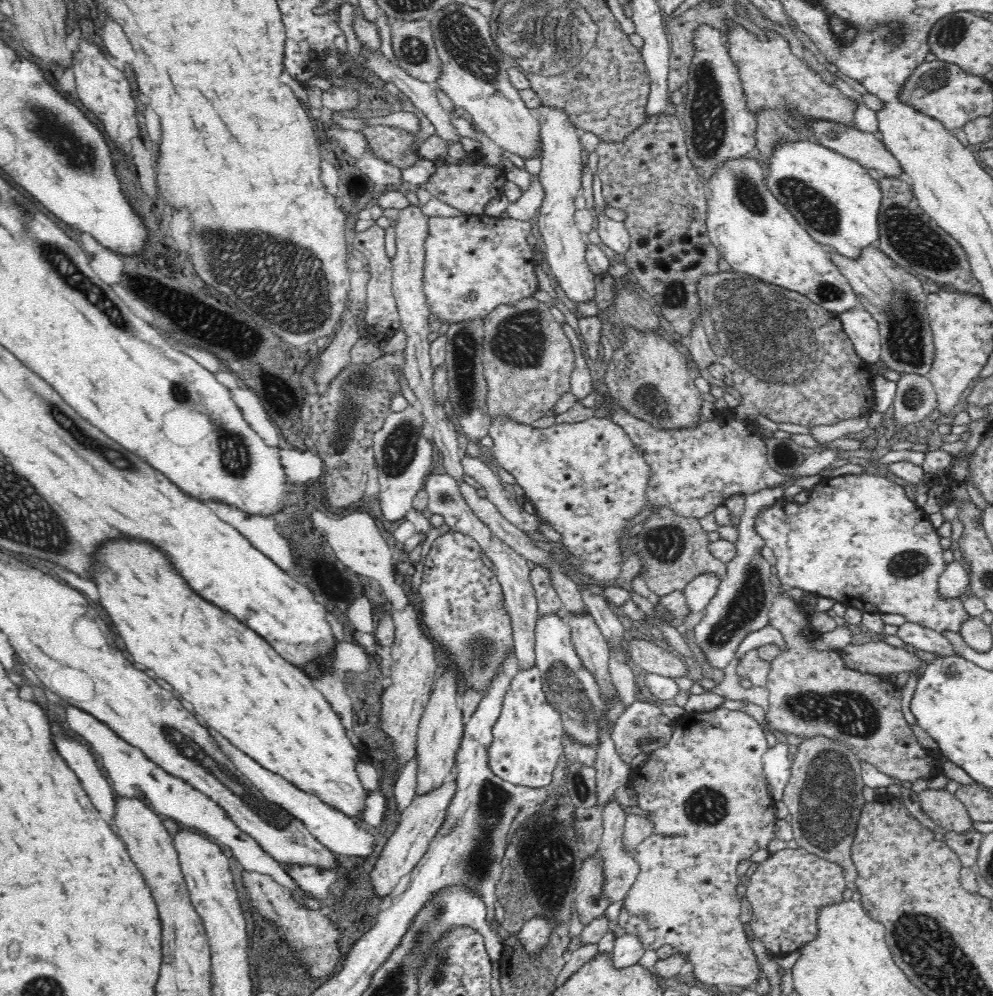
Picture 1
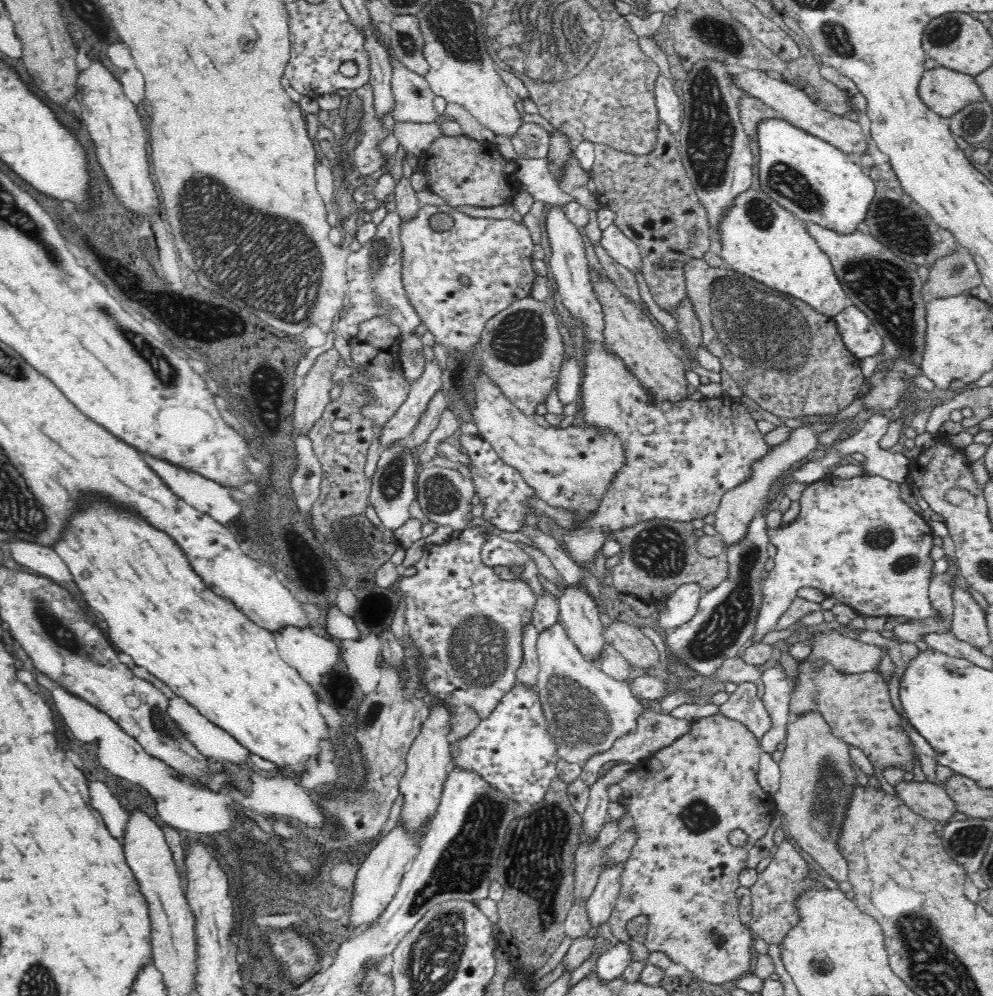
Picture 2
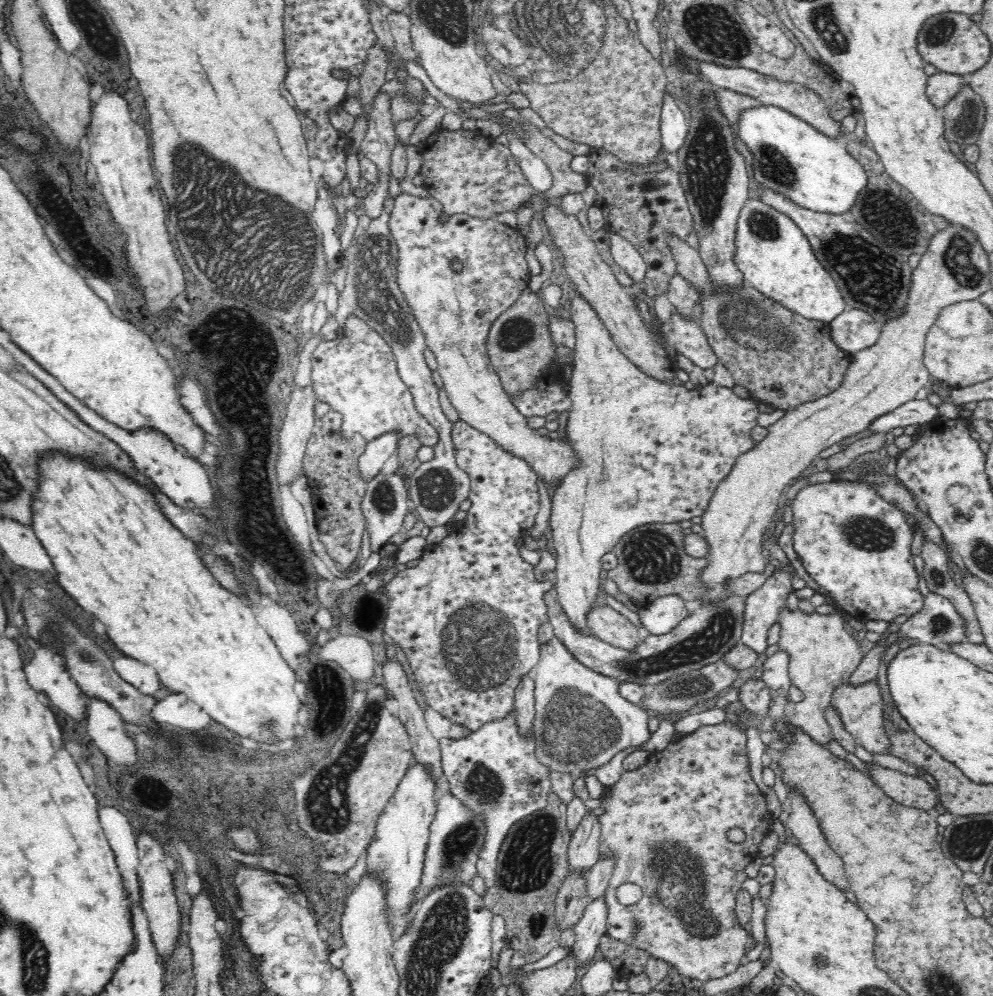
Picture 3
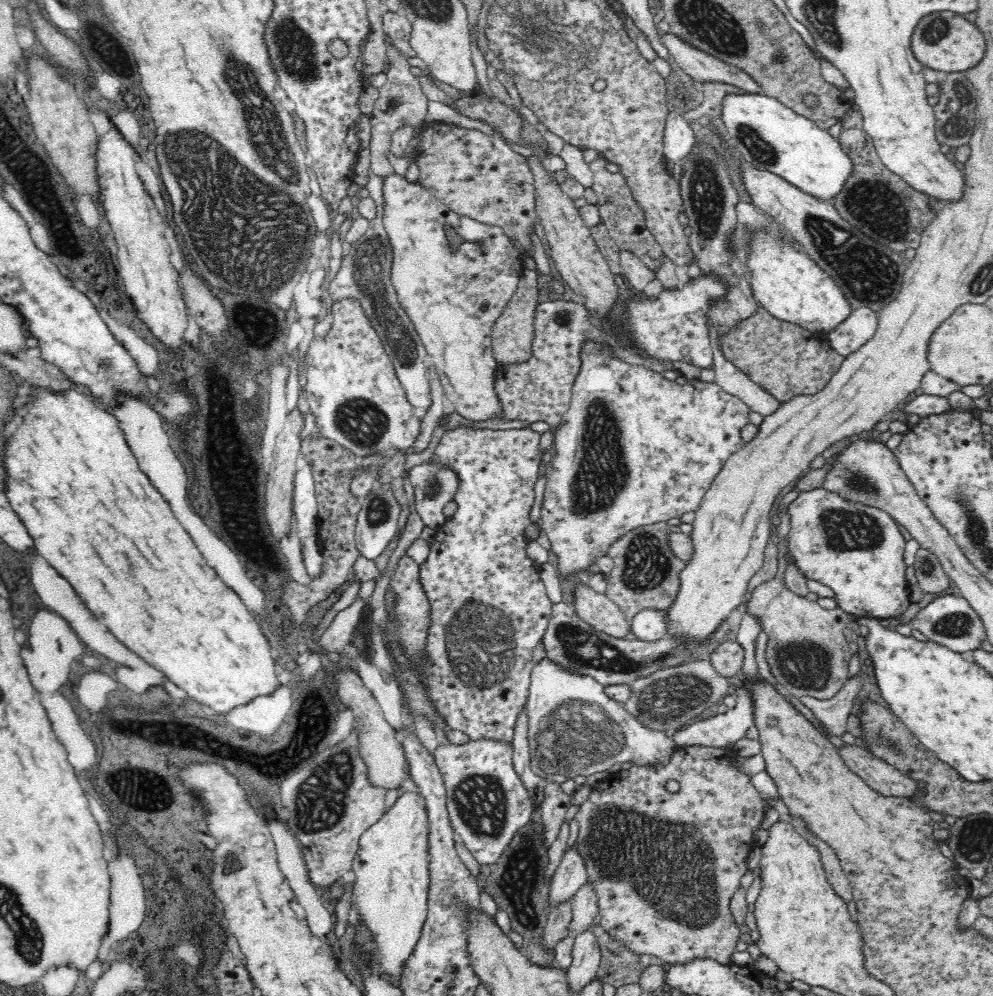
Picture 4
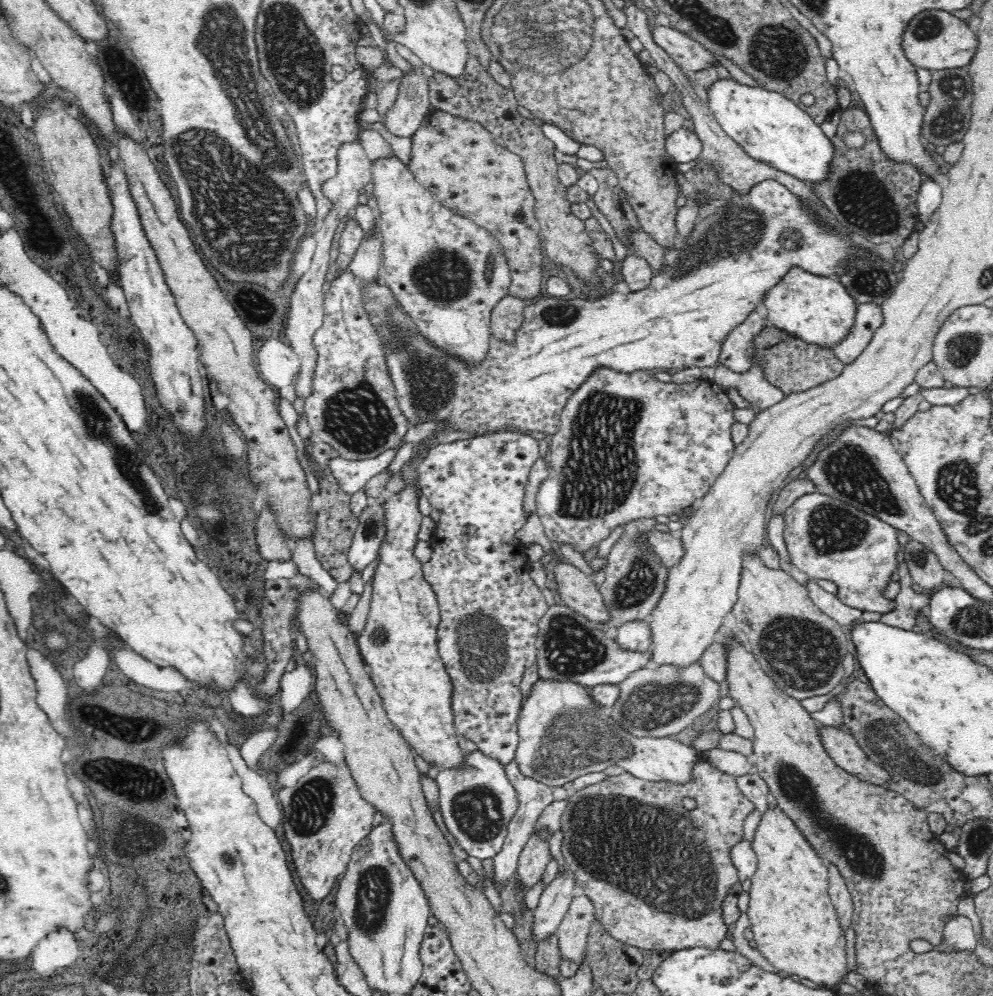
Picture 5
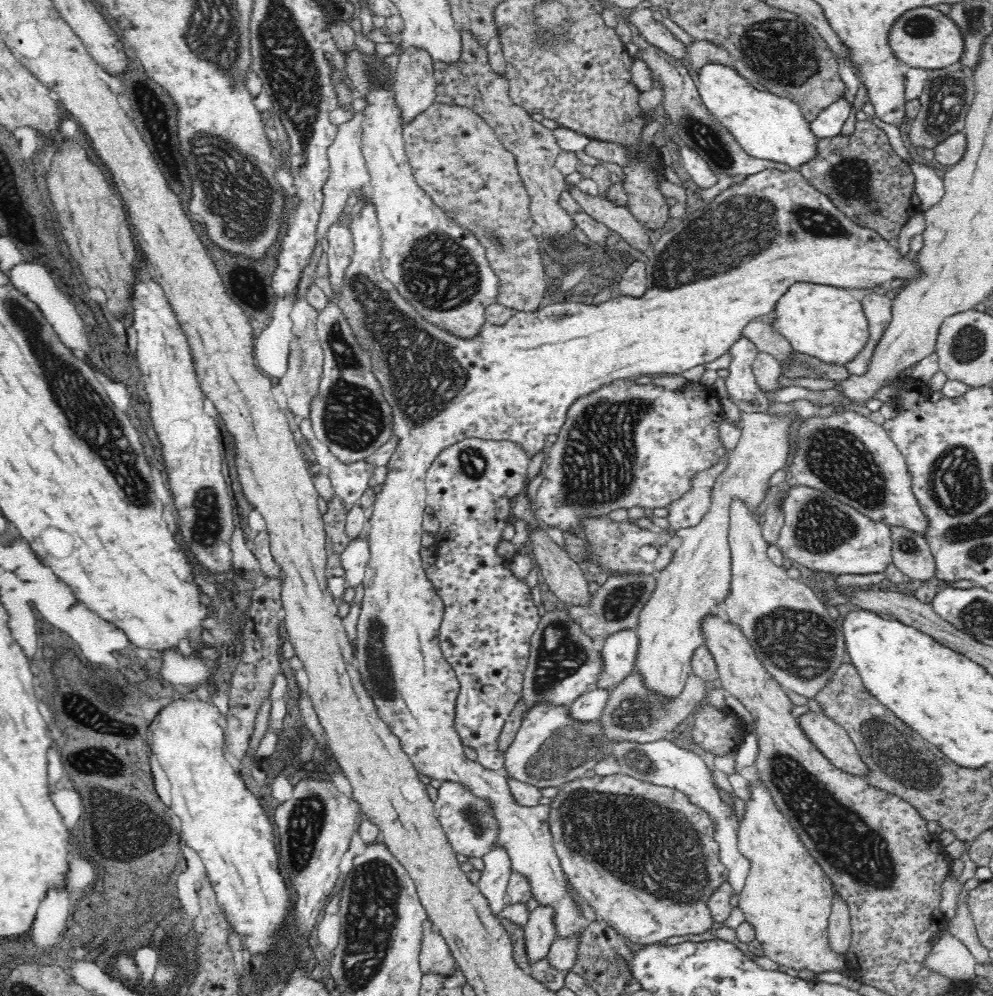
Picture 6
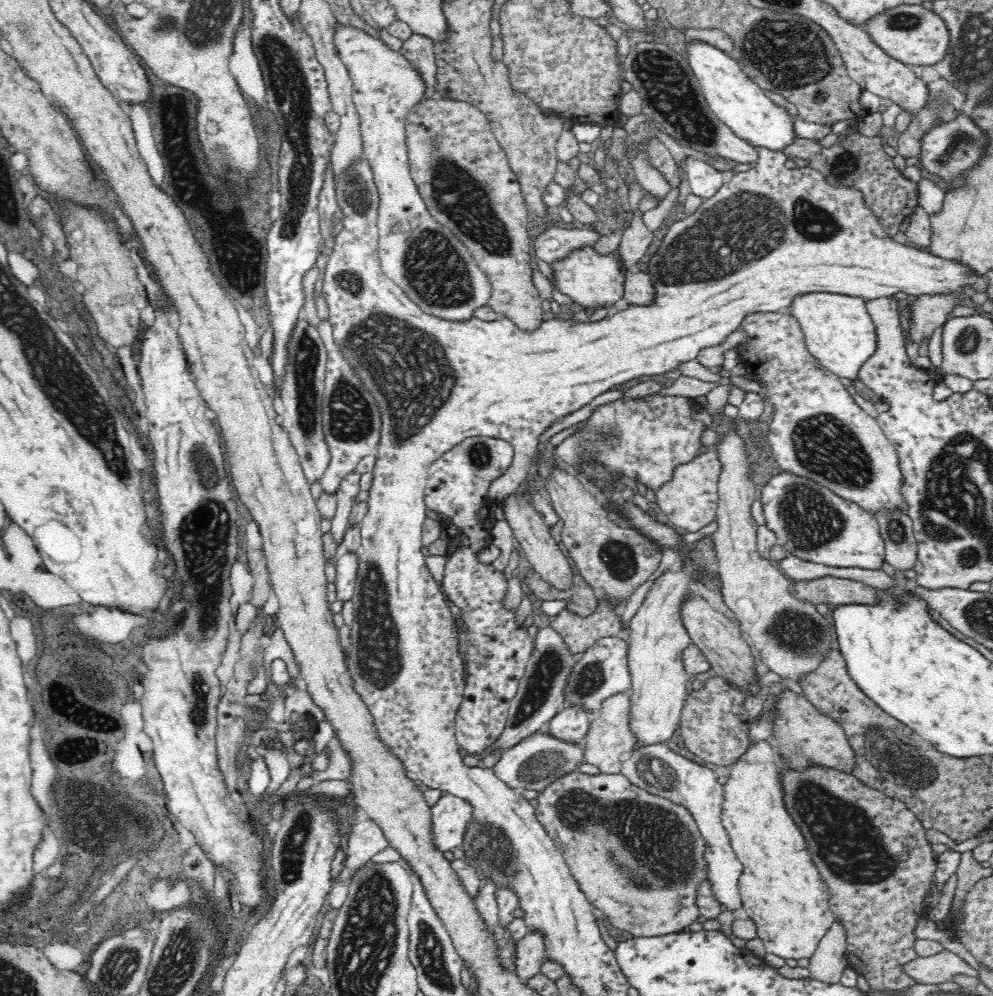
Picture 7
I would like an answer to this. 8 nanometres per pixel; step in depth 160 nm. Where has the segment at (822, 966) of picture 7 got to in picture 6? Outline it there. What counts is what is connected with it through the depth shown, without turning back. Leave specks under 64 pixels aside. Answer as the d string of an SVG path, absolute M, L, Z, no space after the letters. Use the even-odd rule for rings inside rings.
M834 892L832 896L832 914L829 916L828 939L834 951L845 954L851 943L851 918L848 904Z

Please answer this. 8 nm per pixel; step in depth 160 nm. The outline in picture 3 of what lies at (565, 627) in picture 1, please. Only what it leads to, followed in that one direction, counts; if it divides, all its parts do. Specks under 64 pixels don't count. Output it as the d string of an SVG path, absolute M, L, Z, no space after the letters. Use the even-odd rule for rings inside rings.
M552 635L540 645L539 661L533 670L535 718L533 734L538 759L554 771L577 773L600 768L628 747L642 747L651 738L649 718L651 714L638 703L620 695L620 679L600 674L580 662L564 645L558 635Z

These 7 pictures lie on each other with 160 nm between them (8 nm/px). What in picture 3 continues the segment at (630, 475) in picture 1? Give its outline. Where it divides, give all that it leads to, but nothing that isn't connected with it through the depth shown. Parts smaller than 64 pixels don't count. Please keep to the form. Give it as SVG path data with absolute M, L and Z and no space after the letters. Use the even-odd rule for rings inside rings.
M402 193L394 200L388 226L397 243L396 281L424 333L427 348L437 360L437 371L459 418L489 436L509 456L523 460L552 492L566 478L566 474L580 466L580 455L567 437L559 440L550 438L528 426L528 417L518 411L492 368L485 343L490 326L529 288L531 276L526 262L526 237L516 228L502 224L493 217L460 214L443 220L440 217L442 212L442 203L434 196L420 198Z

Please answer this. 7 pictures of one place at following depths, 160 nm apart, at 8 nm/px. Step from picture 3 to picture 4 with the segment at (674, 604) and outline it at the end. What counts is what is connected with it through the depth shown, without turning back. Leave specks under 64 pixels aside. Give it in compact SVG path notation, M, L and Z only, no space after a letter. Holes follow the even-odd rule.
M670 609L641 610L631 620L631 634L633 638L643 641L660 640L667 635L668 612Z

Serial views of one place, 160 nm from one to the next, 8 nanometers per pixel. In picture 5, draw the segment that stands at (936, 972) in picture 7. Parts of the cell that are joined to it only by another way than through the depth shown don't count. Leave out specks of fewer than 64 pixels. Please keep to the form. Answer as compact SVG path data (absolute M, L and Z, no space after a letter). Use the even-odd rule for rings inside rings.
M956 915L944 928L944 942L935 948L941 954L946 954L952 949L974 950L976 946L976 933L970 919Z

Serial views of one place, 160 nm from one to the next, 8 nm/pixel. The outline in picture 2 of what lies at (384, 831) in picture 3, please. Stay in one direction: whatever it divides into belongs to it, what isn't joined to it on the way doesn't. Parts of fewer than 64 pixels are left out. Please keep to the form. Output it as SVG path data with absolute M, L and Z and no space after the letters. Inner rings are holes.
M433 702L429 707L428 716L420 728L420 734L417 734L411 744L406 758L406 774L400 780L400 793L406 795L406 804L404 804L400 821L404 823L404 827L408 831L417 829L428 819L432 820L436 814L437 806L441 802L444 782L448 776L448 767L454 765L452 741L449 738L454 728L453 718L454 711L450 706L444 702Z

